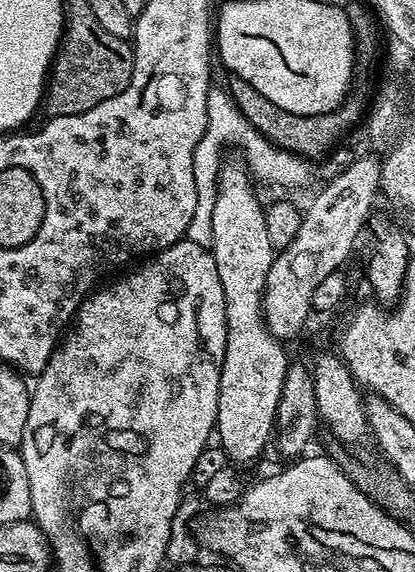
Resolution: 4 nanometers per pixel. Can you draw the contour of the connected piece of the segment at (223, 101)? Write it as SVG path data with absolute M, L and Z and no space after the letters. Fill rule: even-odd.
M210 88L207 95L207 131L203 131L203 139L195 151L193 166L195 167L195 187L197 188L197 207L198 210L208 211L213 207L213 200L217 197L217 175L221 171L223 154L221 154L221 145L217 142L217 109L226 109L229 112L229 125L221 129L221 137L229 145L238 145L239 148L245 149L243 154L244 160L248 162L254 170L265 173L273 165L272 184L285 185L291 191L296 190L297 185L306 182L311 178L309 172L310 162L304 157L297 157L294 153L288 153L282 149L274 148L266 141L251 123L239 111L239 107L233 102L233 96L224 88Z

